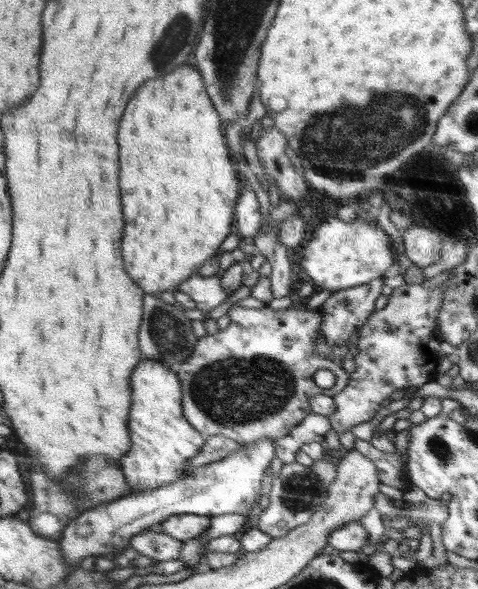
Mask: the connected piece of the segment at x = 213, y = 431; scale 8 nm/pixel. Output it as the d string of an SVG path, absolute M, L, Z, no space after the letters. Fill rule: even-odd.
M302 303L298 304L298 308L291 306L275 311L268 306L254 309L234 305L227 315L230 318L228 327L216 334L200 337L190 357L186 357L186 361L176 370L183 390L184 418L204 437L220 434L240 444L272 437L276 442L313 412L310 407L312 396L326 394L334 398L338 391L346 387L349 372L342 368L341 363L318 358L314 350L314 339L318 339L322 323L320 308L311 310L306 303ZM318 370L330 370L336 377L336 383L330 389L322 389L314 383L312 376Z

